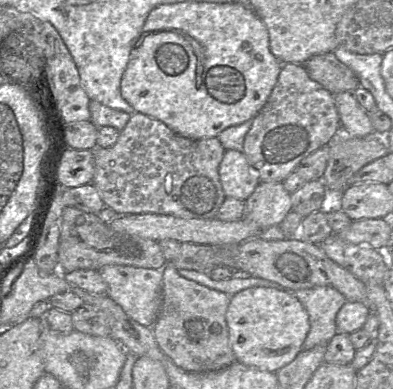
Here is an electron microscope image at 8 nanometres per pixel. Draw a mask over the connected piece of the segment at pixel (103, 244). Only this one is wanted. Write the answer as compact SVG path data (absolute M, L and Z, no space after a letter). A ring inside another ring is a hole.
M65 207L62 213L58 247L59 271L100 270L107 265L125 265L149 269L163 269L167 261L158 241L113 230L105 217Z

